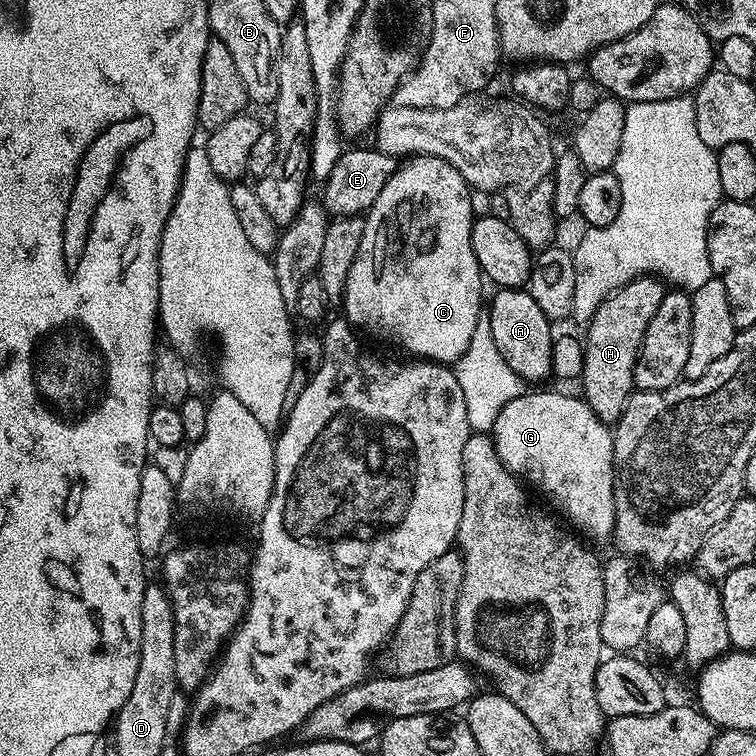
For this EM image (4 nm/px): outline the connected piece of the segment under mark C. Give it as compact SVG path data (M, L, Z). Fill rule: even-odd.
M413 155L397 167L394 175L386 182L386 186L382 186L382 194L378 194L378 198L364 216L364 243L358 246L354 266L350 266L350 274L346 278L346 290L342 297L345 312L343 315L353 328L361 333L369 332L372 336L381 336L384 340L393 340L394 343L400 344L402 351L409 352L407 354L409 357L431 360L449 366L455 365L466 350L466 346L470 346L470 338L474 338L474 326L482 314L482 308L480 308L482 273L472 245L474 211L472 212L471 195L473 196L473 193L470 191L468 183L462 178L462 174L458 174L458 170L454 170L454 166L450 166L450 162L437 156Z

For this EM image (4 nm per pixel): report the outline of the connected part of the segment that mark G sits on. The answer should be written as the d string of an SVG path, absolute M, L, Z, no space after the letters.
M532 390L525 391L523 396L514 398L514 402L506 402L506 406L502 406L502 414L498 414L498 422L494 422L490 433L500 461L517 478L529 485L532 483L546 499L552 500L553 506L569 520L567 523L577 533L585 532L580 534L589 541L604 540L607 536L609 539L614 533L612 434L613 429L601 422L579 395L567 396L564 392Z

